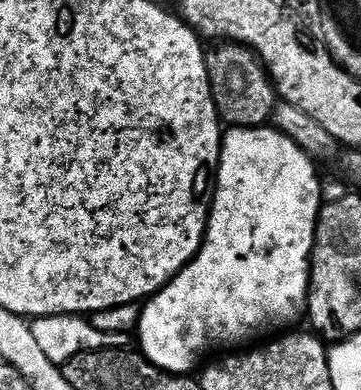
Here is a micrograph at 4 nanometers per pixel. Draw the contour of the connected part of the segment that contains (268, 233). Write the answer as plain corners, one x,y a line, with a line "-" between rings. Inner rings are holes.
263,124
261,126
235,126
233,128
227,129
225,133
223,133
222,147
220,147
218,150
218,169
216,171
216,177
213,179
212,182
212,197
210,199
210,208
208,211
208,217
206,219
206,235
203,236
200,248
194,253
194,257
190,259
190,263
186,266
181,266
181,268
179,268
176,272
176,276
170,279
168,283
169,289
174,289
174,291
172,291
170,294
170,298
172,301
174,301
175,312
178,313
178,334
149,334
150,325
152,325
154,322
154,318
150,314
156,313
158,310
158,305
160,305
161,302
165,300
167,293
165,289
160,289
156,293
151,294
149,298
145,299
145,301
141,303
141,310
139,312
136,327
137,334
139,333
138,343
136,343
136,346
137,349
140,351
142,357
149,360
152,364
156,364
157,366
159,366
159,368
161,368
162,370
166,370
170,374
186,374
187,372
193,371
190,369
192,369
193,366
201,360
202,353
204,353
205,350
212,349
213,346
226,346
229,344
229,342
246,342
249,340
250,337
253,336
254,333
266,334
269,332
269,330
278,330
274,332
282,332
285,331
287,328
293,327
290,325
292,325
298,317
300,319
303,317
304,307
306,305
306,296
308,293
308,287
310,285
310,255
314,249
314,235
316,233
316,227
318,224
318,212
320,209
320,197
318,198
318,186
320,186
320,179
314,171
314,163
311,156
303,151
301,147
296,150
294,150
294,148
294,146
291,146
291,138
288,137
288,135
284,135
280,131
275,130
274,127
272,127
270,124

